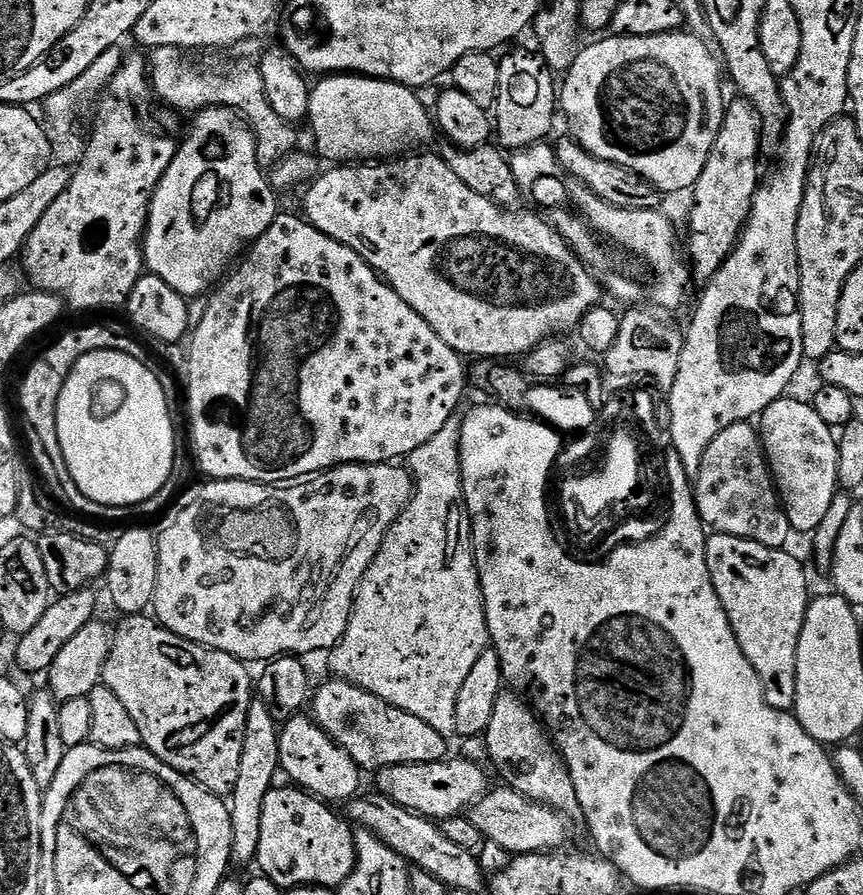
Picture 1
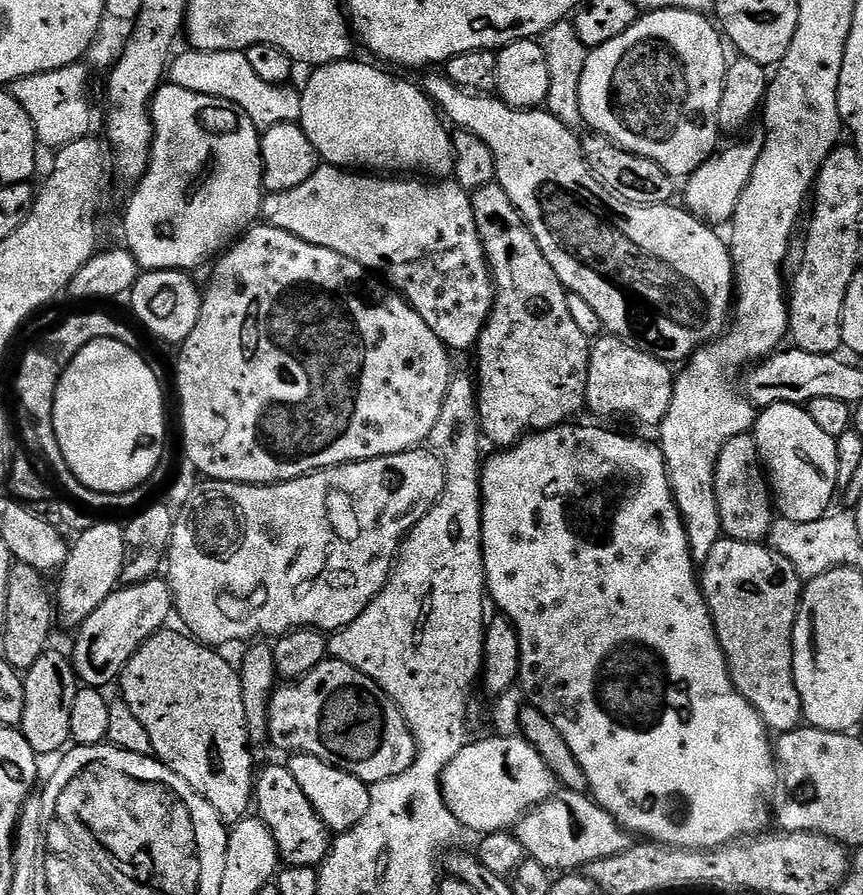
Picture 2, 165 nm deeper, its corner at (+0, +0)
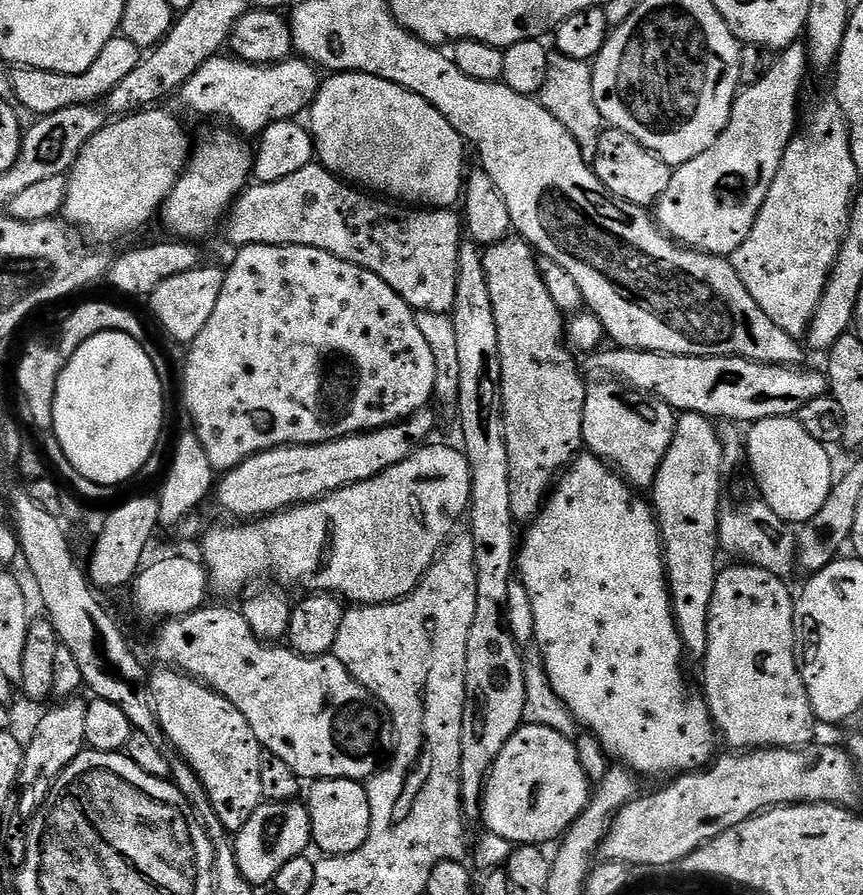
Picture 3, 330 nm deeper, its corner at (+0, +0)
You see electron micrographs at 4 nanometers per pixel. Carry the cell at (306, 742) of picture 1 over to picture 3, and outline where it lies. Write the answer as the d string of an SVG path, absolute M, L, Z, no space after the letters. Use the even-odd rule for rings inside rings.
M322 778L311 781L306 788L306 803L312 827L311 843L321 848L324 856L345 856L370 834L370 798L368 789L359 780L346 778Z

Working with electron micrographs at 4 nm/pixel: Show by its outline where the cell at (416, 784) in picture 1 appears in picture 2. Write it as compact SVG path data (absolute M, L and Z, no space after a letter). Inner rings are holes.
M492 734L489 737L489 740L476 740L473 744L472 741L465 743L464 749L452 759L450 766L446 766L440 776L440 789L450 814L458 818L461 829L468 831L469 828L475 834L511 829L528 811L543 800L549 800L558 791L556 775L552 773L542 754L538 754L538 750L534 750L534 746L530 746L530 742L526 742L523 736L500 737Z

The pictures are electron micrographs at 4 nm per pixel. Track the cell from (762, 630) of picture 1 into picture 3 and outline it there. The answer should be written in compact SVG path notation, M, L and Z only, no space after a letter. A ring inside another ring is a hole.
M736 562L733 568L719 569L716 585L714 586L714 598L710 598L710 614L708 615L708 645L702 661L704 667L704 689L702 695L708 704L708 712L712 715L713 725L724 740L727 747L732 750L751 750L754 748L800 748L803 744L813 743L812 731L818 728L816 715L812 713L810 698L806 694L806 686L800 677L800 671L796 665L796 639L794 638L794 592L787 588L785 577L770 574L770 570L759 568L756 564Z

